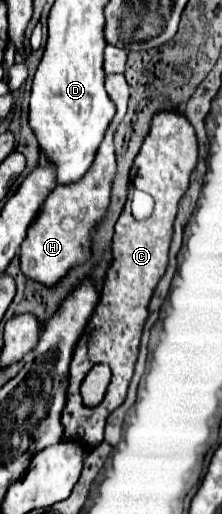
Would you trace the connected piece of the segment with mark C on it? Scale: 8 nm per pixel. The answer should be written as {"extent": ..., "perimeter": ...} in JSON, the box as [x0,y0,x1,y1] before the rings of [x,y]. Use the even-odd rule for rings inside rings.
{"extent":[62,108,198,450],"perimeter":[[[176,108],[172,110],[160,110],[152,118],[152,126],[148,136],[142,142],[142,148],[132,164],[130,170],[130,190],[144,190],[150,196],[154,196],[156,206],[154,214],[148,220],[134,220],[130,210],[130,200],[126,202],[114,232],[112,242],[112,254],[114,262],[108,270],[108,276],[104,280],[100,302],[96,306],[94,316],[90,318],[70,364],[70,386],[68,386],[68,402],[66,402],[66,414],[62,414],[62,424],[66,426],[64,440],[70,436],[78,436],[80,442],[86,442],[86,448],[92,450],[102,442],[104,436],[104,424],[112,410],[116,410],[124,398],[128,384],[134,374],[134,364],[138,358],[138,346],[142,328],[148,316],[148,302],[154,294],[154,288],[168,266],[168,246],[172,240],[172,224],[176,216],[178,202],[182,194],[188,188],[188,180],[192,170],[198,162],[198,138],[188,118]],[[96,364],[108,364],[112,370],[112,382],[108,384],[108,390],[104,394],[104,400],[88,408],[82,404],[80,398],[80,386],[86,374]]]}

